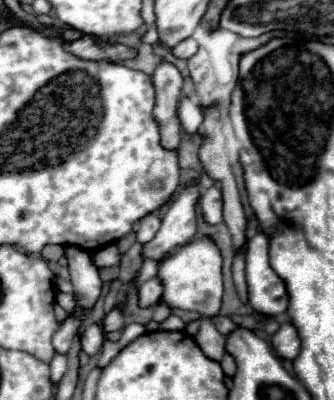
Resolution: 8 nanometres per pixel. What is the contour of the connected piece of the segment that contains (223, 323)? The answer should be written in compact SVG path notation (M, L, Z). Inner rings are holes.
M216 315L216 317L212 317L212 321L214 321L214 325L216 325L216 329L222 333L222 335L228 335L232 329L236 329L238 325L234 325L228 317L224 317L224 315Z

